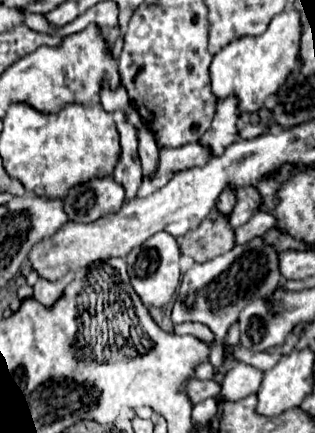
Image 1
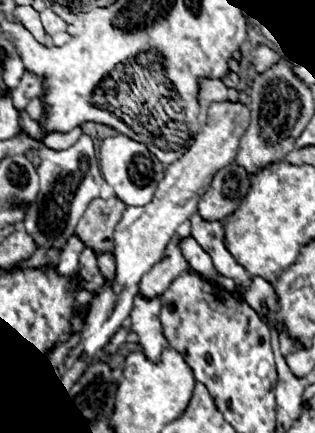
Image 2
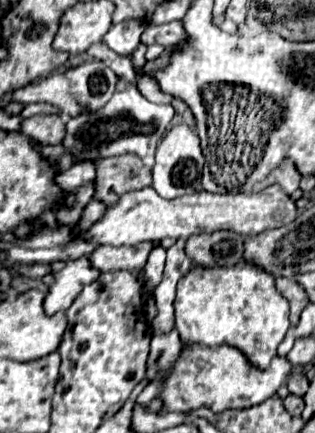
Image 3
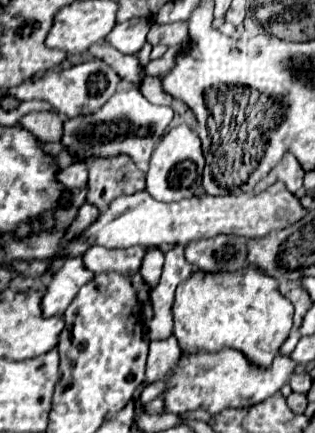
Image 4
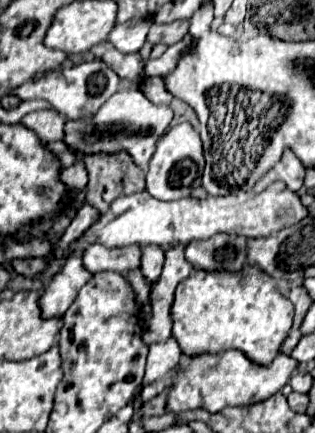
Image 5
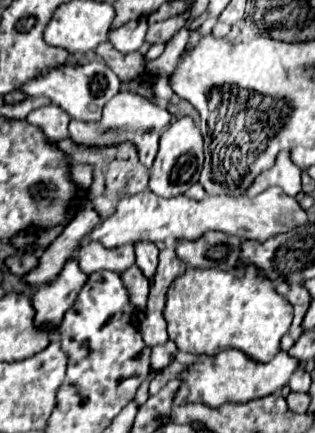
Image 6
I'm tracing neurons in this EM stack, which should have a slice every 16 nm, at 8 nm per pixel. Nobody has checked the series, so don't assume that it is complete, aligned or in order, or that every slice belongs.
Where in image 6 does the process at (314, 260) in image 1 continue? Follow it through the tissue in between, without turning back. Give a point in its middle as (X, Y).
(52, 121)

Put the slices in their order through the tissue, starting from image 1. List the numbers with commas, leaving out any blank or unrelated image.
1, 2, 3, 4, 5, 6

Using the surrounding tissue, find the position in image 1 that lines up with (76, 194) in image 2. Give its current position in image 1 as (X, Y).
(213, 278)

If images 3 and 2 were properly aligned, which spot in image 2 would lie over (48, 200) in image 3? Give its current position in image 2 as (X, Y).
(72, 287)

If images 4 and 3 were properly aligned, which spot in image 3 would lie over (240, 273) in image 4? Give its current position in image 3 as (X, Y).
(237, 268)

